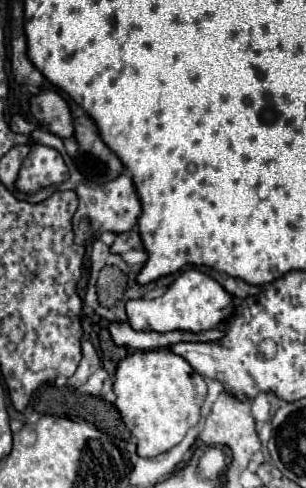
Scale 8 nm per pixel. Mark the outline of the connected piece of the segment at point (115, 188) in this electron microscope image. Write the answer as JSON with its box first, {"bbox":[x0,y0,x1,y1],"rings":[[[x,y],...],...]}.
{"bbox":[56,169,141,233],"rings":[[[73,169],[71,177],[65,183],[57,185],[56,190],[73,190],[79,195],[79,207],[77,207],[77,213],[73,219],[75,229],[77,229],[77,223],[81,221],[81,217],[89,217],[93,223],[93,229],[97,233],[103,233],[103,231],[125,233],[137,225],[137,217],[141,215],[141,201],[135,193],[135,185],[133,185],[133,179],[129,173],[121,173],[121,177],[117,177],[115,181],[111,181],[103,187],[97,187],[97,185],[85,185],[84,176],[77,169]]]}

